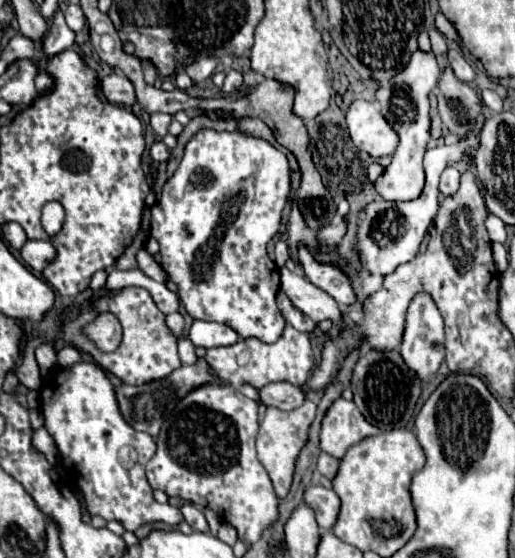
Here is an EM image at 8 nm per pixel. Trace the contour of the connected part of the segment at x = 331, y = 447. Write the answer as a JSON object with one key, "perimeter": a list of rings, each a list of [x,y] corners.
{"perimeter":[[[337,399],[321,423],[321,451],[343,459],[349,447],[379,433],[381,431],[361,415],[353,401]]]}

